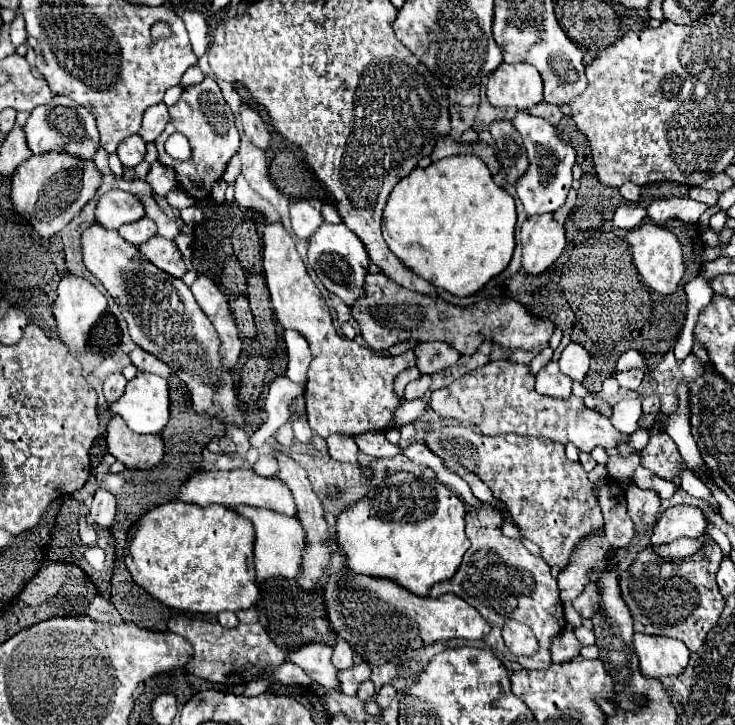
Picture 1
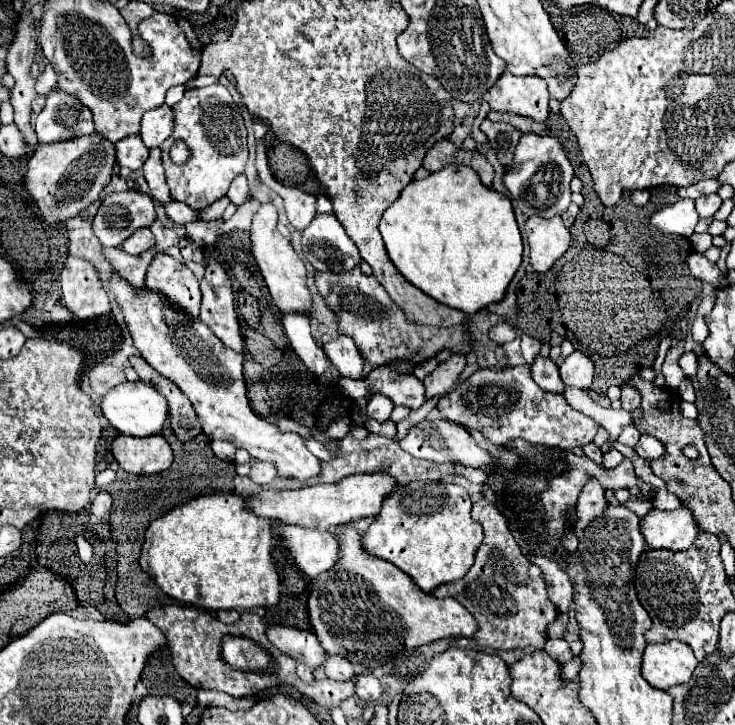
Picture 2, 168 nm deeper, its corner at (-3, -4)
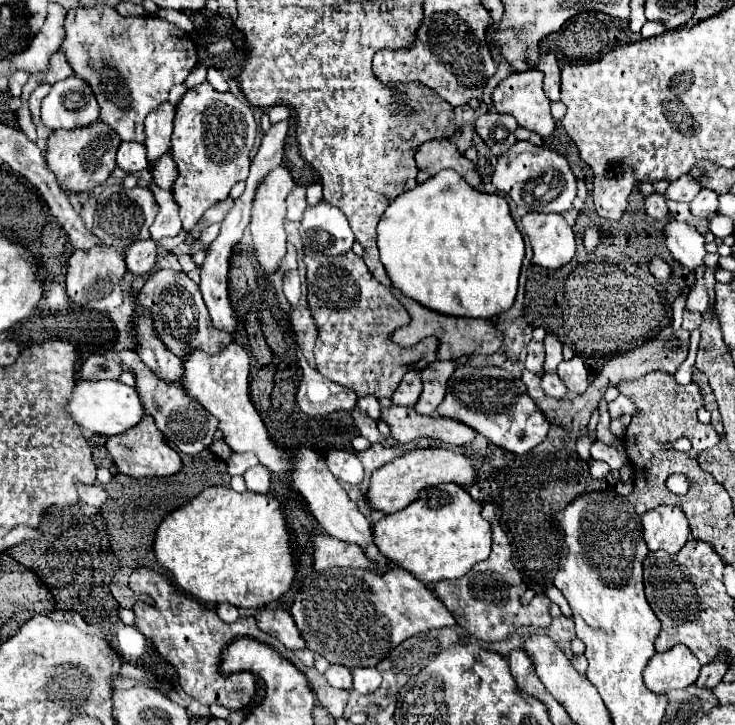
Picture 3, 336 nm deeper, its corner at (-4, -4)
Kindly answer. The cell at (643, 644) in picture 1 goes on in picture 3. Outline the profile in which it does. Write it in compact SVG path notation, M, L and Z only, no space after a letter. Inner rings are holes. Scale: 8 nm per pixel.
M674 645L666 653L656 653L646 669L644 683L654 693L666 693L672 689L686 689L700 675L700 661L686 649L686 645Z

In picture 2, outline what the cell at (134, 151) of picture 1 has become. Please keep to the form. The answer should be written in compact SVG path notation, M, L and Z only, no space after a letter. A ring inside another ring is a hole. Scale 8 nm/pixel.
M139 135L125 137L125 139L117 141L115 147L117 147L117 165L127 167L131 171L141 169L149 157L149 149L145 147L145 143L141 141Z

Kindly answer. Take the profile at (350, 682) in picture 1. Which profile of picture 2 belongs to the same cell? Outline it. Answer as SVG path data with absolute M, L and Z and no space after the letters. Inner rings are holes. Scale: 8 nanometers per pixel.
M171 603L171 605L163 605L163 607L153 607L151 611L145 613L147 619L151 619L151 623L155 623L163 635L167 637L167 643L169 643L169 651L171 651L171 661L177 669L177 673L191 685L191 687L201 687L201 689L213 689L213 691L223 691L231 697L249 697L249 695L255 695L263 689L269 689L269 687L275 687L279 683L283 683L285 687L293 687L297 691L301 691L303 695L315 699L315 703L323 705L325 709L331 709L331 707L337 707L341 701L349 699L351 695L355 695L355 689L353 689L353 681L329 681L329 679L323 679L323 681L313 681L313 683L305 683L297 677L295 673L295 667L297 667L297 661L293 661L291 657L287 657L285 653L281 653L277 647L273 647L269 643L269 639L265 637L265 621L247 611L239 617L237 623L233 625L225 625L221 623L217 617L213 617L209 611L203 611L203 609L197 609L197 607L189 607L189 605L177 605L177 603ZM225 635L243 635L247 639L255 639L257 645L261 645L263 649L267 649L271 653L271 657L283 657L283 667L277 665L277 673L271 673L271 677L265 677L261 673L243 673L243 671L237 671L233 669L231 665L225 663L225 659L221 657L221 639Z

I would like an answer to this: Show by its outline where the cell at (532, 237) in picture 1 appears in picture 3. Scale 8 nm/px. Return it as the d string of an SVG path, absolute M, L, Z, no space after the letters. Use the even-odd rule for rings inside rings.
M528 213L522 227L534 249L534 263L546 269L566 265L576 251L574 231L558 213Z

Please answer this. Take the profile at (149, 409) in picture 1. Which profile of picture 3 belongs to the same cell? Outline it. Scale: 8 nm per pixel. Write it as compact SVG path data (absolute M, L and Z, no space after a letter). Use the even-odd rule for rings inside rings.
M78 381L72 397L68 399L66 411L80 427L106 437L120 435L130 427L138 425L146 417L146 411L138 397L136 387L128 387L120 381Z

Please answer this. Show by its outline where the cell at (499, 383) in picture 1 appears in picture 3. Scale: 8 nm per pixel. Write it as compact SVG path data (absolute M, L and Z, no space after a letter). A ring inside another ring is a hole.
M458 365L448 383L448 393L438 407L438 415L470 425L488 441L512 453L526 453L528 449L542 443L550 431L548 417L528 395L528 387L524 385L524 381L500 367Z

